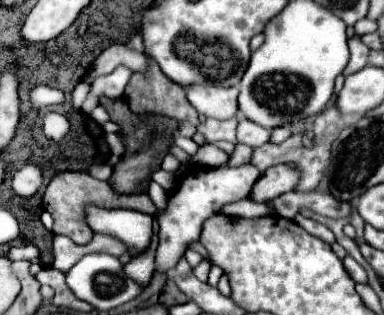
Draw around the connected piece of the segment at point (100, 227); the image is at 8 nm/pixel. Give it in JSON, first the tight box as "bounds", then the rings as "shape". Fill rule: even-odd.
{"bounds":[87,205,153,253],"shape":[[[87,205],[87,225],[95,233],[109,233],[109,235],[119,237],[127,247],[131,247],[131,253],[139,253],[145,247],[149,247],[151,235],[153,235],[151,223],[153,223],[153,217],[147,213],[129,211],[129,209],[99,209],[93,205]]]}

